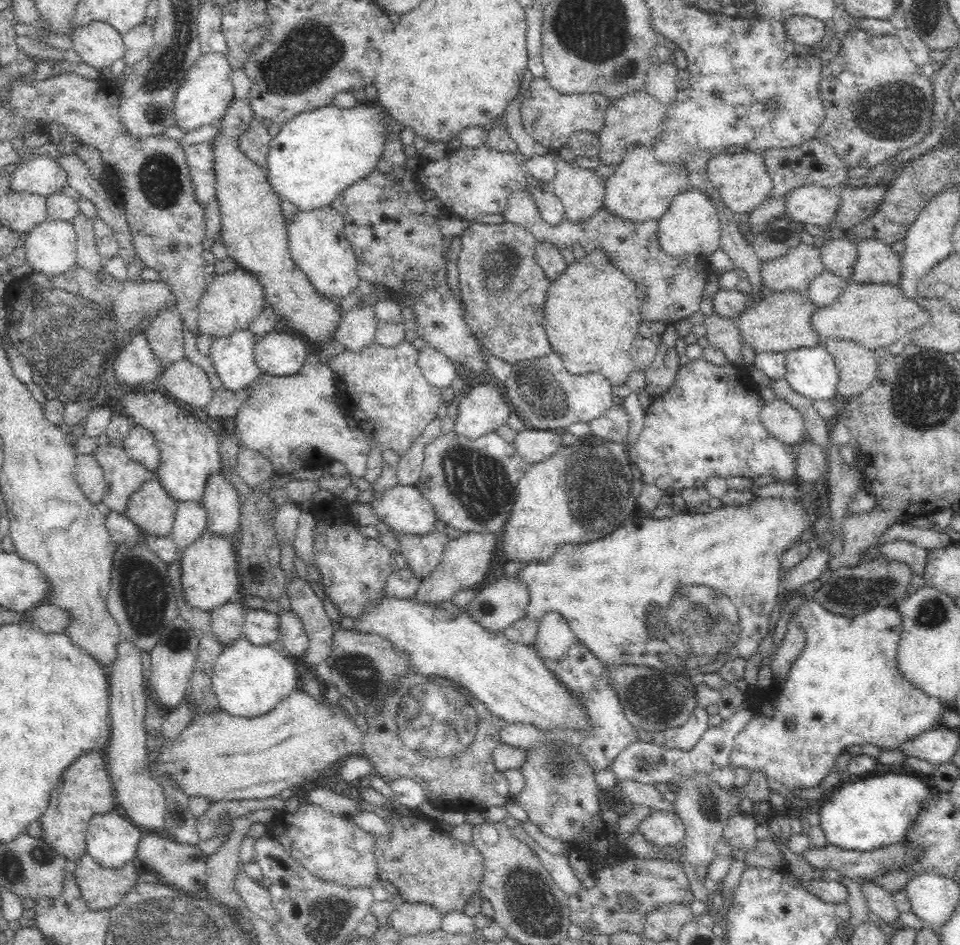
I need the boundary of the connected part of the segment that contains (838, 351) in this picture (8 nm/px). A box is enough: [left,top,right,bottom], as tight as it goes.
[824,338,878,399]

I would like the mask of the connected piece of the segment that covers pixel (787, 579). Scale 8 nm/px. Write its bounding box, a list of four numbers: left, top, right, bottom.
[781,544,831,591]

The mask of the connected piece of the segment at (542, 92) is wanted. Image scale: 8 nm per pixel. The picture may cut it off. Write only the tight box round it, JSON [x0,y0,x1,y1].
[521,78,610,151]

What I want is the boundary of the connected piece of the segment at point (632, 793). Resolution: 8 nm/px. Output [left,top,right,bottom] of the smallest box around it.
[617,780,674,812]

